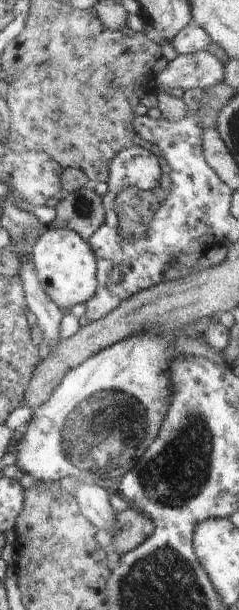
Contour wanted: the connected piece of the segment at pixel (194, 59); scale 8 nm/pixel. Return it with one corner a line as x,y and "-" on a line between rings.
205,49
195,54
176,55
174,59
168,62
166,68
154,75
154,80
156,81
156,89
158,86
163,86
163,88
181,88
181,90
187,91
189,89
211,88
217,82
221,82
223,77
223,63

